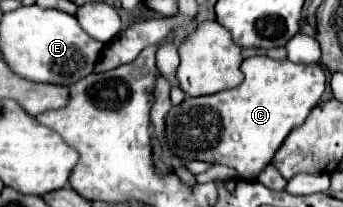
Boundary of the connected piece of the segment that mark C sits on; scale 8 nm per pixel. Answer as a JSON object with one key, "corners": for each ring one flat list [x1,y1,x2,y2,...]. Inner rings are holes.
{"corners":[[253,55,247,57,241,65,245,75,239,87,219,91,215,95,205,97,187,97,181,105,175,105,167,115,167,143,171,153,183,159,201,159,207,163,221,163,233,167,241,179,255,179,273,159,273,153,285,141,293,127,305,123,311,109,319,103,325,91,325,73,321,65,305,65,293,63,289,59,275,61,267,55]]}

